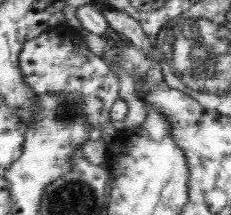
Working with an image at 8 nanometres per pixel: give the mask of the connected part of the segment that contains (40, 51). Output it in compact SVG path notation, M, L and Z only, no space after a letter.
M67 23L49 27L39 35L32 40L24 42L18 57L19 70L23 73L25 83L29 85L29 89L35 94L59 94L59 92L61 94L71 94L71 92L80 94L80 98L82 98L80 102L84 104L87 123L93 127L91 134L99 136L101 134L100 131L105 128L105 124L110 120L113 103L118 99L119 79L117 74L109 64L91 52L81 33Z

